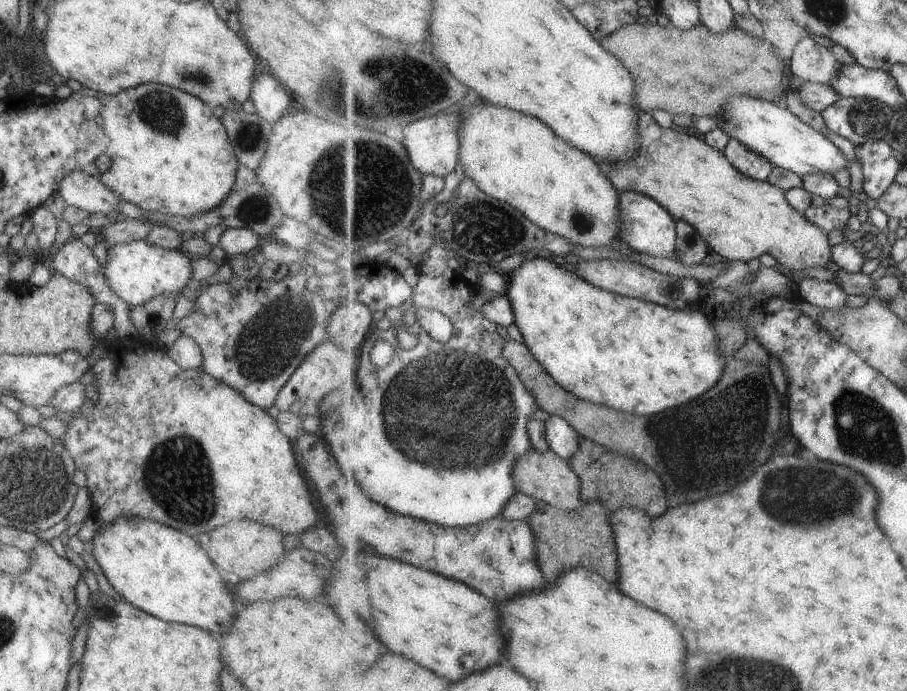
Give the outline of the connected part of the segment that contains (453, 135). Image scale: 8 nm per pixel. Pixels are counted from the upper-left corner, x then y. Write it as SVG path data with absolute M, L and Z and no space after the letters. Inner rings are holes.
M457 109L416 121L404 130L404 144L408 146L414 166L425 175L437 174L444 177L452 174L461 162L461 126L463 119Z

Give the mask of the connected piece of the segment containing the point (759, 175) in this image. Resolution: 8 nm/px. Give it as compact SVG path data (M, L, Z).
M732 139L725 153L736 168L756 180L768 181L769 174L776 168L765 156L755 150L748 149L738 139Z

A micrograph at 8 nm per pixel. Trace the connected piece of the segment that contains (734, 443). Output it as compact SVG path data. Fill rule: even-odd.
M510 338L505 344L505 354L521 373L540 409L565 418L584 438L622 454L626 454L628 448L638 454L638 458L646 460L646 464L654 464L654 470L664 478L668 492L672 492L668 498L672 508L724 494L742 484L770 460L778 442L782 396L769 367L763 365L734 358L728 362L716 388L692 400L692 406L684 404L656 416L634 416L580 398L564 388L526 343Z

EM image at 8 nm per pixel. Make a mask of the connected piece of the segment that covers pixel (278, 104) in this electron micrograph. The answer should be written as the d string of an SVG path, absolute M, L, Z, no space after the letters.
M261 73L253 76L250 96L256 113L270 125L276 124L293 99L293 94L273 75Z

